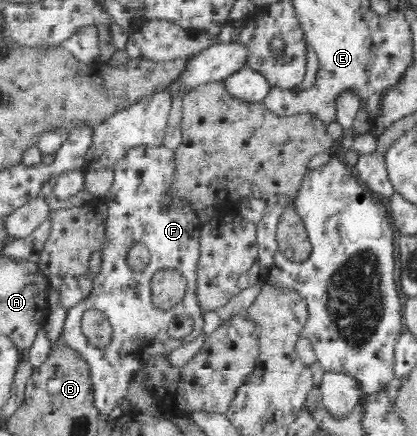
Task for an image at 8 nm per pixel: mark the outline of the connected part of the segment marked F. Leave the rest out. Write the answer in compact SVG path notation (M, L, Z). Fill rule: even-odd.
M142 146L129 149L112 169L115 179L105 196L106 239L100 249L100 271L94 277L90 295L80 301L78 309L70 308L65 318L62 338L90 366L95 406L104 414L117 413L120 401L128 393L128 383L149 359L168 355L177 347L194 341L202 332L204 314L196 298L196 263L203 223L189 201L169 197L178 176L175 157L175 150L166 146ZM134 244L146 246L150 254L149 263L141 272L134 271L127 262L128 252ZM160 270L180 272L187 281L182 301L166 310L156 307L152 299L151 279ZM85 309L98 309L108 317L112 334L104 349L89 344L82 333L80 324ZM180 315L194 321L193 330L184 338L171 338L168 334L170 321Z

